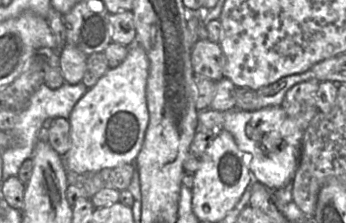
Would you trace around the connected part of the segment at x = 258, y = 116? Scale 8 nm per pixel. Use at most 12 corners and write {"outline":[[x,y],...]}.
{"outline":[[281,106],[227,111],[254,181],[291,183],[306,129]]}

